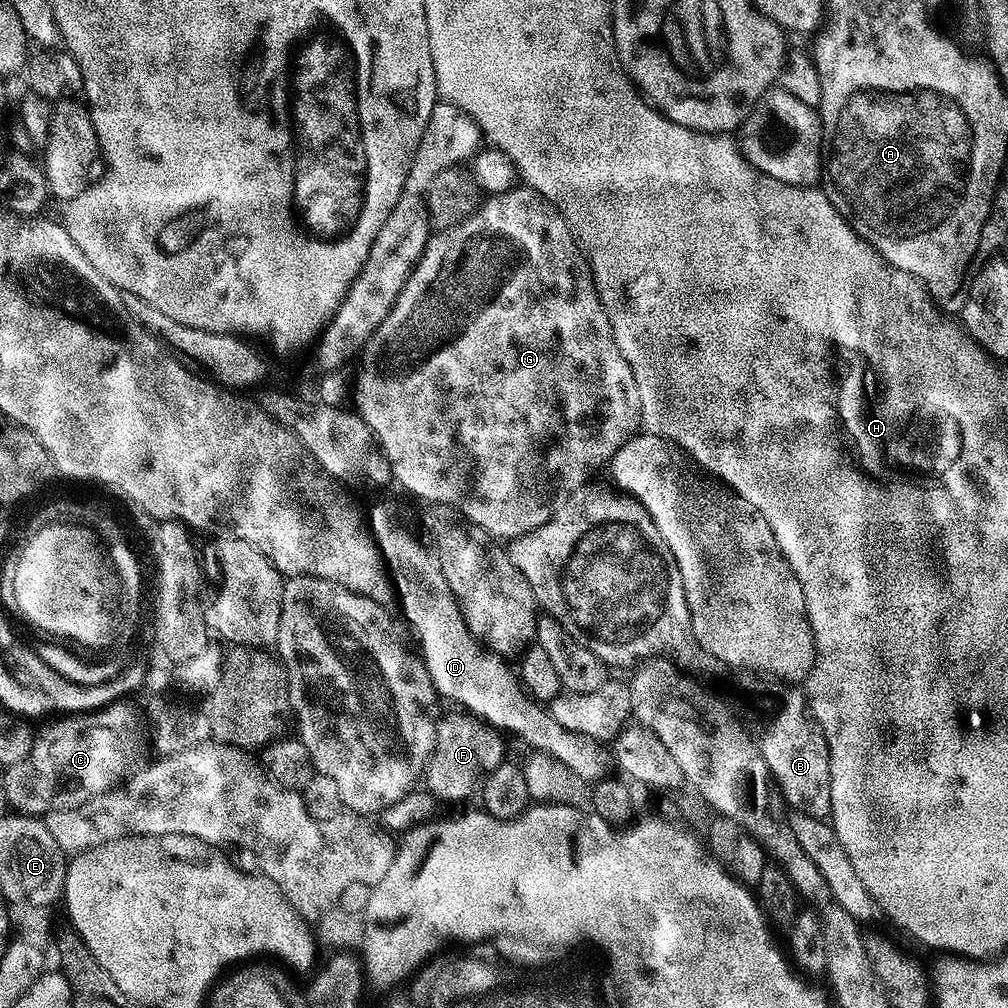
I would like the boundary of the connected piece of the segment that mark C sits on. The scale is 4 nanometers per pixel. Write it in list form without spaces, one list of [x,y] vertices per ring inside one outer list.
[[[117,702],[105,708],[99,708],[97,712],[64,714],[48,723],[52,722],[53,724],[45,726],[41,736],[39,733],[33,739],[30,754],[26,754],[22,762],[10,766],[3,773],[4,796],[8,799],[8,808],[17,813],[44,818],[49,812],[82,806],[82,802],[116,787],[129,775],[133,767],[131,764],[136,756],[136,743],[140,740],[142,720],[141,717],[140,720],[136,717],[135,710],[128,705],[128,702]]]

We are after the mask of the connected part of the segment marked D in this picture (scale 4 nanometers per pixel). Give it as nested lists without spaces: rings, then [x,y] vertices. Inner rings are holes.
[[[374,505],[366,520],[437,697],[441,701],[453,700],[456,703],[453,705],[501,734],[517,736],[528,750],[558,758],[558,762],[570,766],[578,778],[595,782],[607,777],[610,756],[605,745],[594,738],[562,730],[562,726],[554,722],[551,711],[524,691],[517,673],[508,669],[509,661],[489,652],[472,637],[435,555],[396,521],[395,514],[386,505]]]

